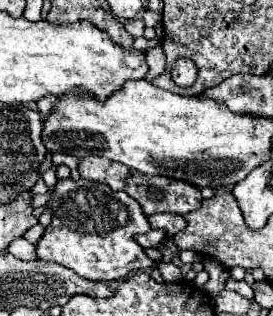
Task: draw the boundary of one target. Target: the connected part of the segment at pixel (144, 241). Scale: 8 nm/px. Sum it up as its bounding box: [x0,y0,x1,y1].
[138,229,166,247]

